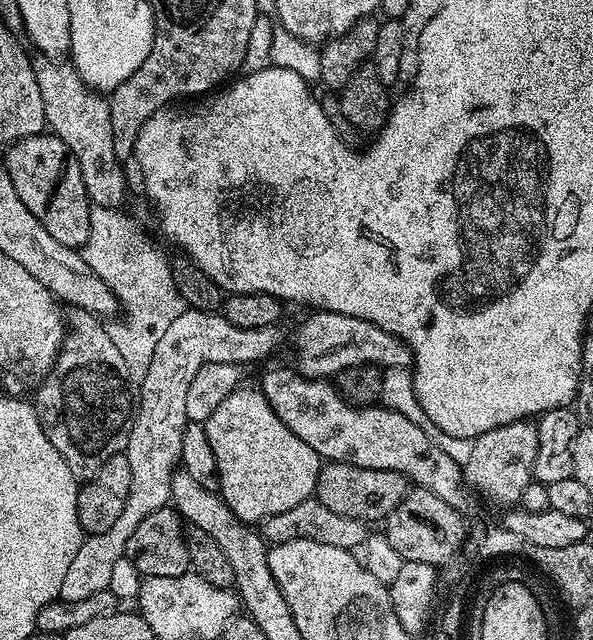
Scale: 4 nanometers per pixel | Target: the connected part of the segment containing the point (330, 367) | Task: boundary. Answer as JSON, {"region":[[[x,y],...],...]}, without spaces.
{"region":[[[324,308],[312,312],[308,320],[296,330],[295,369],[308,378],[335,379],[346,368],[379,366],[384,370],[412,366],[412,350],[401,338],[354,316],[339,314]]]}

